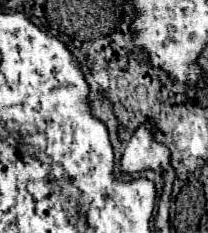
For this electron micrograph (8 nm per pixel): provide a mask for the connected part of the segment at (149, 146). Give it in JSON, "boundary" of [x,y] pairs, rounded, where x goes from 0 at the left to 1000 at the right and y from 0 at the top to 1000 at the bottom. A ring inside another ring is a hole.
{"boundary":[[[716,524],[668,541],[591,652],[582,738],[591,747],[668,747],[697,730],[736,730],[764,755],[793,755],[813,721],[822,721],[822,704],[813,704],[803,627],[745,609]]]}

